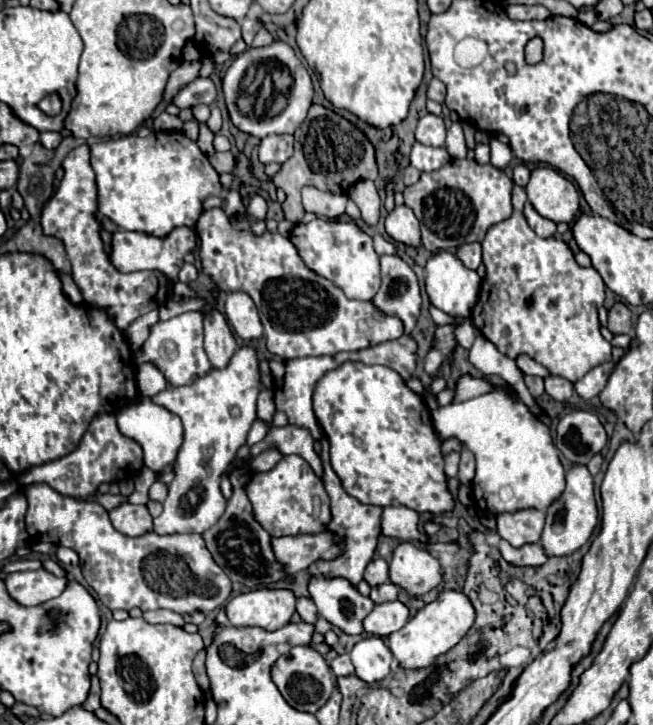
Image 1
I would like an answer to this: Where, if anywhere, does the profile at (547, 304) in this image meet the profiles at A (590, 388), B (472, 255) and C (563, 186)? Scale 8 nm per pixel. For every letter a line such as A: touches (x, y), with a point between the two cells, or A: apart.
A: touches (591, 369)
B: touches (481, 252)
C: touches (526, 194)

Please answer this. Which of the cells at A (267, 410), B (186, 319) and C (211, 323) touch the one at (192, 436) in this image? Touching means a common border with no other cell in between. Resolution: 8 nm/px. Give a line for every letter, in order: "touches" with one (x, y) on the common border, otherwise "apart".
A: touches (256, 401)
B: touches (191, 382)
C: touches (228, 362)

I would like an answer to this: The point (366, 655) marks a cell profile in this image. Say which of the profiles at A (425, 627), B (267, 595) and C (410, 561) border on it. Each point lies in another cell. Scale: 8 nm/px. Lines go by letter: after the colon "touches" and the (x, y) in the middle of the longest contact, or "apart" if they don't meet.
A: touches (390, 650)
B: apart
C: apart

